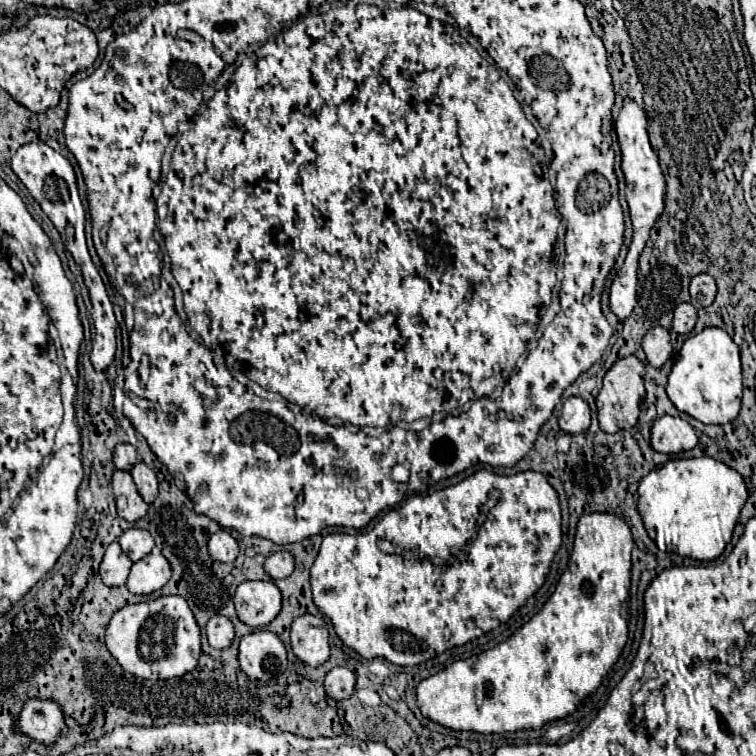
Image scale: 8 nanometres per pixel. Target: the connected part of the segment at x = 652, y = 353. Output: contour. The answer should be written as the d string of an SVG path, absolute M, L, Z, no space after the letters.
M661 326L651 328L643 338L643 350L647 354L647 360L653 368L661 368L673 354L673 348L669 344L669 332Z

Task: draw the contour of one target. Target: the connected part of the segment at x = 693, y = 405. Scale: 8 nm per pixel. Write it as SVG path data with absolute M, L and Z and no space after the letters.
M705 328L689 336L673 362L667 394L679 412L693 416L703 424L727 424L737 418L741 408L740 348L723 328Z

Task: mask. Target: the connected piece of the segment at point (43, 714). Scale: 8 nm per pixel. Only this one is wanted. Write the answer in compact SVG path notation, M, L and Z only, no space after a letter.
M27 700L15 730L37 742L53 744L63 728L63 712L53 700Z

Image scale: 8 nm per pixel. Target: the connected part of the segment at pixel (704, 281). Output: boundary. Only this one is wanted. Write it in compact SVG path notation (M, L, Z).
M697 274L697 276L691 280L689 294L691 294L691 304L693 304L695 308L713 304L715 292L717 292L717 288L715 288L713 276L709 276L709 274Z

